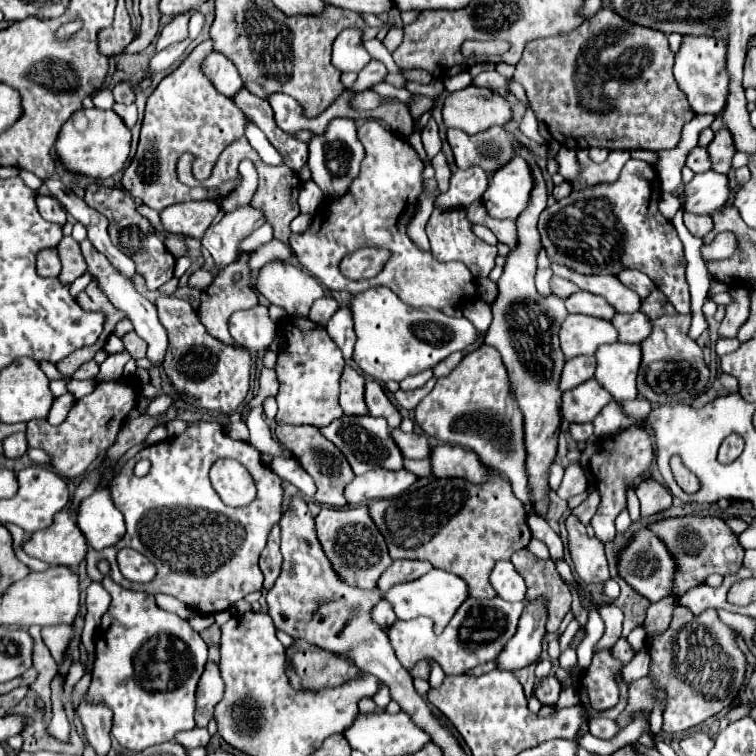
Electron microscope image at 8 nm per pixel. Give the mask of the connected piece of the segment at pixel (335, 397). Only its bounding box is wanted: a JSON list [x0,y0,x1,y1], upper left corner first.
[277,317,345,427]

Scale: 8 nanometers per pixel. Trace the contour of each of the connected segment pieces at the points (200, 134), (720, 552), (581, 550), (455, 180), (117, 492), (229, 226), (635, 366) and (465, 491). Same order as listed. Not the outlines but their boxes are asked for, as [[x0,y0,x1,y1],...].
[[121,41,247,209],[649,515,743,597],[565,513,611,583],[437,167,489,209],[87,421,285,615],[201,205,265,271],[595,343,639,401],[367,475,531,597]]

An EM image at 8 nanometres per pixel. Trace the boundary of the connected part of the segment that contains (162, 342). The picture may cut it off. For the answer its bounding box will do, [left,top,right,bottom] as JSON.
[81,239,167,367]

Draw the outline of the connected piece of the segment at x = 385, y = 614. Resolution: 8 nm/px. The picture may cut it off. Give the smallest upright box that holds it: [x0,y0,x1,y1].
[373,599,397,629]

